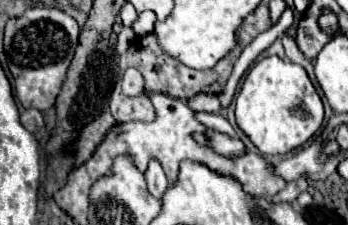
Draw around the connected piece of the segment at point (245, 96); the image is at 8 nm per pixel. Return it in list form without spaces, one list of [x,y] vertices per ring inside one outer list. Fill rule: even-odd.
[[[266,56],[248,70],[236,96],[236,124],[262,154],[274,156],[296,150],[320,130],[322,120],[322,98],[302,66],[284,62],[278,56]]]

